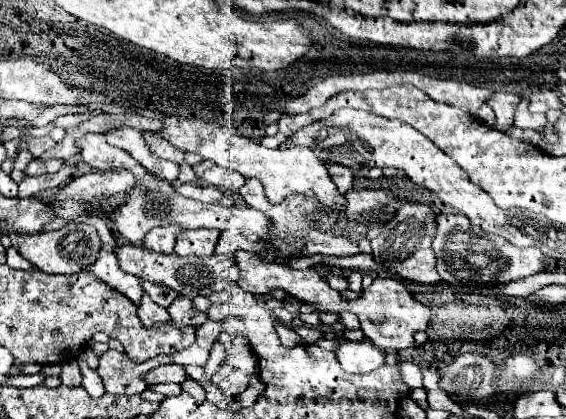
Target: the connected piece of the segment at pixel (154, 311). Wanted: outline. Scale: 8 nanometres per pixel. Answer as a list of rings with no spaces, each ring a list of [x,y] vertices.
[[[143,295],[143,299],[141,299],[137,315],[141,319],[141,325],[145,325],[145,329],[147,327],[155,327],[155,323],[169,323],[167,309],[159,307],[157,303],[153,303],[147,295]]]

